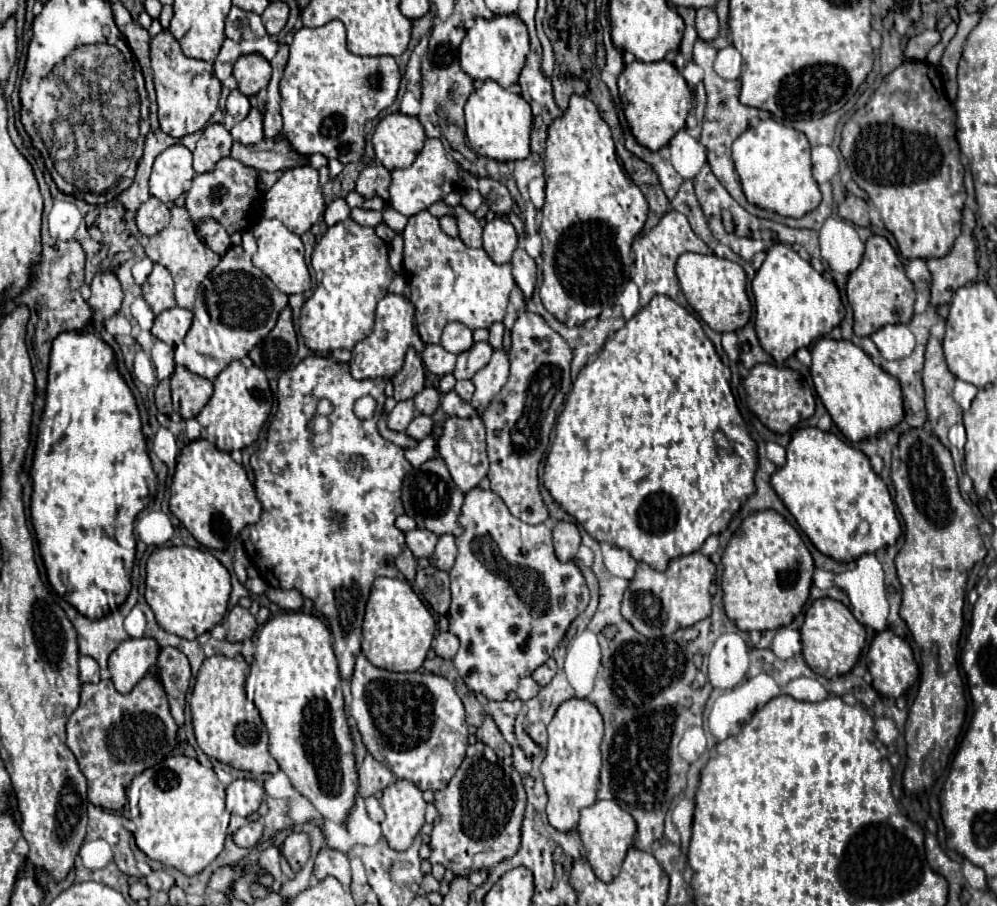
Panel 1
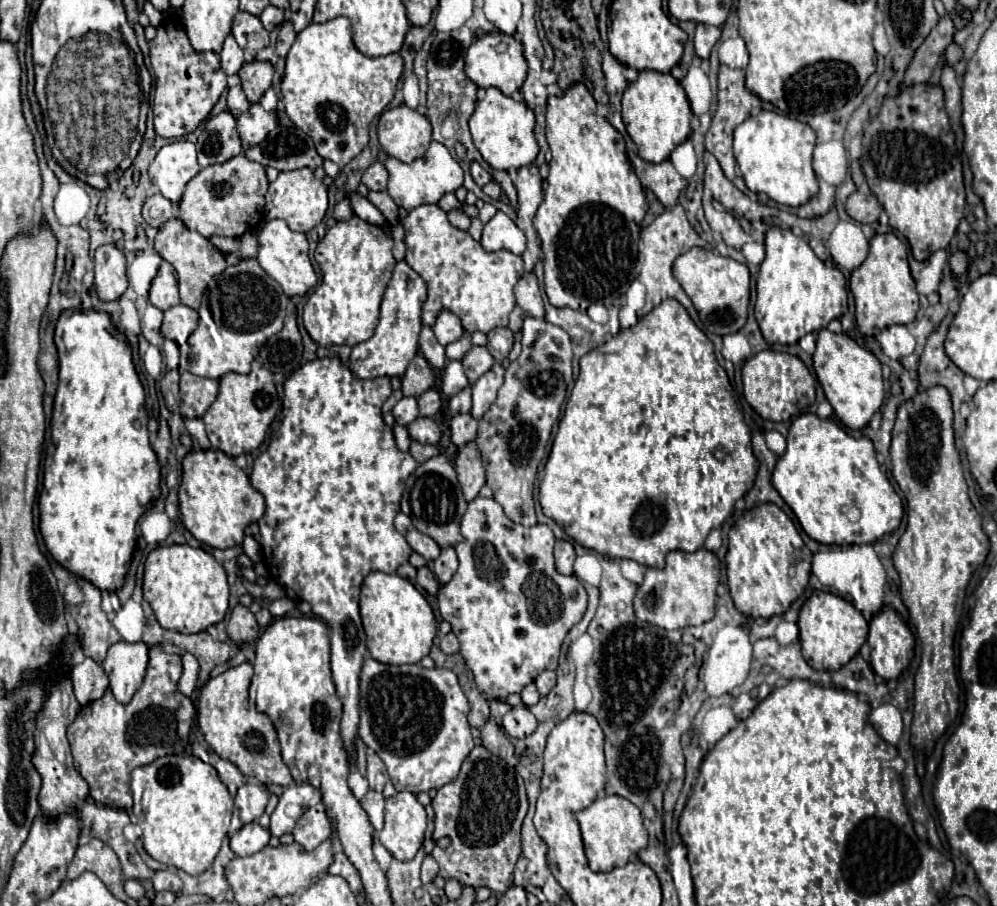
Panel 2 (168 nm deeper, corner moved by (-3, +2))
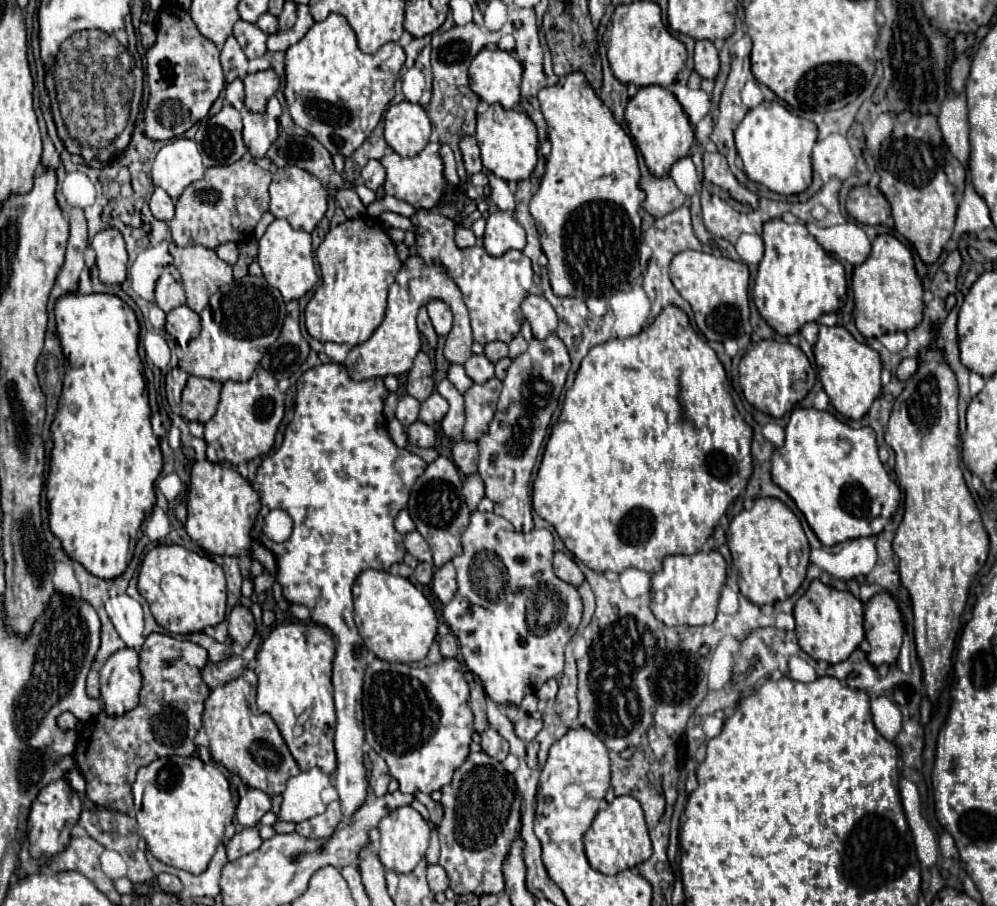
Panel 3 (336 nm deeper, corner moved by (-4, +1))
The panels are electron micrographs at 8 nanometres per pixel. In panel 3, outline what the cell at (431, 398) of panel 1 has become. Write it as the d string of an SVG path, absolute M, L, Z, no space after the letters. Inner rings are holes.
M433 391L433 393L421 403L419 419L425 421L427 425L435 425L435 423L439 423L439 421L445 417L447 407L449 407L447 401L445 401L437 391Z

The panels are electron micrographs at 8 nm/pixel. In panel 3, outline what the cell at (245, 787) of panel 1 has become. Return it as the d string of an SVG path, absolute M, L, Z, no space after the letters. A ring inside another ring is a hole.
M247 789L247 793L239 799L237 819L245 827L253 827L259 819L271 809L271 797L261 789Z

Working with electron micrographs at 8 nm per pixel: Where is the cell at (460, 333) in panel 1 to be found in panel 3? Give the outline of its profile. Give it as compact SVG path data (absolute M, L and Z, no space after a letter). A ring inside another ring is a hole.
M429 301L427 311L429 311L429 317L433 321L435 331L441 337L447 337L449 331L453 329L453 313L451 313L451 309L443 301Z

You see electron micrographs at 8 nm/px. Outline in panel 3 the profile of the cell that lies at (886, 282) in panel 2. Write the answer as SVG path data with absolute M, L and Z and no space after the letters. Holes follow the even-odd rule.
M879 235L867 261L853 271L855 325L863 337L881 337L889 331L907 331L923 319L923 285L913 267L911 251L893 235Z

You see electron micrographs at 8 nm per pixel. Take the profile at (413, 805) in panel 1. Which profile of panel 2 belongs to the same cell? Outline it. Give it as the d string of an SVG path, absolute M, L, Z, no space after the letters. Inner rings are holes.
M398 792L386 800L386 824L378 834L380 844L396 860L412 860L426 832L426 810L410 792Z

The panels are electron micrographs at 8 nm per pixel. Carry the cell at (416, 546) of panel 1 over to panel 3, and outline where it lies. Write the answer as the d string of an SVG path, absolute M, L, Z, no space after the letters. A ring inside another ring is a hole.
M407 533L405 535L405 549L417 559L417 561L427 561L427 563L433 563L433 557L431 557L431 549L427 545L427 541L417 533Z

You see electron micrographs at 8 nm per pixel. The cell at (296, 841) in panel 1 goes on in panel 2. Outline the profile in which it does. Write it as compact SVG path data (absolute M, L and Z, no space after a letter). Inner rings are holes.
M318 802L310 806L310 810L298 820L294 828L294 840L304 850L314 850L318 844L322 844L326 838L330 838L334 832L334 824L328 818L328 810L324 802Z

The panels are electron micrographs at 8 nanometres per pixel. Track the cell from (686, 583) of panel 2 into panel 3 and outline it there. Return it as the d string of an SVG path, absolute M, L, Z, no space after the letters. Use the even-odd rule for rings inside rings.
M699 551L695 555L669 555L663 569L651 575L651 613L667 627L711 625L717 615L717 601L725 585L725 559L719 551Z

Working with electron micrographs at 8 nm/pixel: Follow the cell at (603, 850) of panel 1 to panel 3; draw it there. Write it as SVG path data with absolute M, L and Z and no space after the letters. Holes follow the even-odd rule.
M615 797L605 809L599 809L591 827L583 835L585 853L591 867L605 875L615 875L617 871L631 869L651 857L651 839L647 833L643 809L633 797Z

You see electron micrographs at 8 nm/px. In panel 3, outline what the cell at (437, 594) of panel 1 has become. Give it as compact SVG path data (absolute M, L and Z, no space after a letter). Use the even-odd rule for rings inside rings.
M419 563L417 569L415 569L415 579L421 585L429 585L431 577L433 577L433 565L431 563Z

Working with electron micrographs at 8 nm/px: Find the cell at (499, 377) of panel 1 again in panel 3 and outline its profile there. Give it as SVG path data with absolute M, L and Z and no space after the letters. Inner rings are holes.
M493 377L487 383L473 385L465 391L465 427L463 437L465 439L479 439L481 433L485 433L487 423L493 419L497 399L501 393L501 379Z

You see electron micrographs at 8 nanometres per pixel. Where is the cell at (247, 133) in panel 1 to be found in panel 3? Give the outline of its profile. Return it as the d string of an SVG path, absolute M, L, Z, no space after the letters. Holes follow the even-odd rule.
M249 109L241 111L243 115L243 141L251 157L263 157L269 145L275 139L277 125L269 125L263 113L253 113Z

